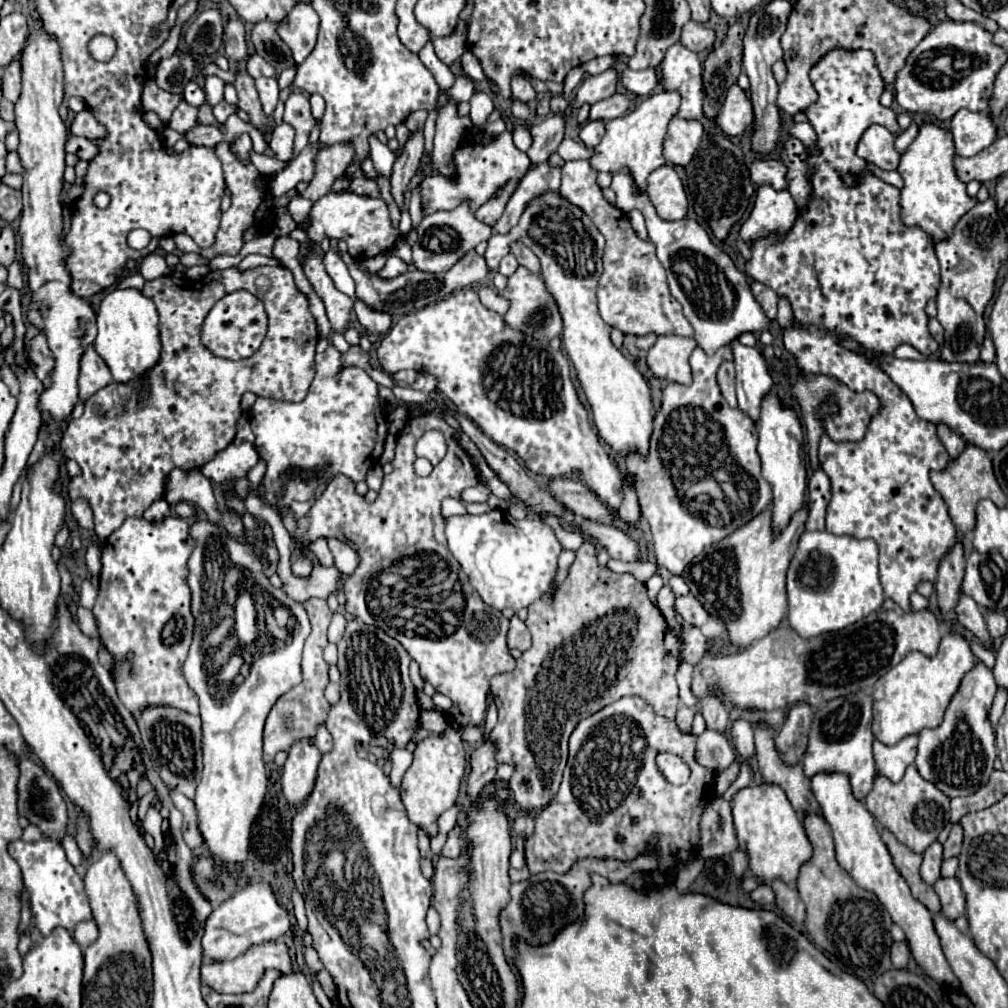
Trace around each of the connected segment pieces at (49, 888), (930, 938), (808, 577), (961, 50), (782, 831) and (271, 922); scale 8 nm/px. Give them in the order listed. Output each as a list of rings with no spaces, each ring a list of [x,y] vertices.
[[[17,839],[9,845],[9,853],[19,863],[23,871],[23,881],[31,893],[31,911],[33,911],[31,927],[39,927],[41,933],[47,935],[55,927],[65,927],[73,931],[79,921],[91,919],[91,907],[83,889],[83,879],[75,873],[75,867],[67,861],[59,841],[41,839],[35,843],[25,843]]]
[[[819,773],[811,779],[811,789],[813,789],[815,799],[821,805],[825,821],[831,827],[839,865],[853,877],[853,881],[857,881],[857,885],[875,893],[877,899],[881,901],[881,905],[885,905],[893,923],[897,923],[905,931],[913,959],[927,973],[927,977],[939,985],[959,989],[961,987],[959,979],[953,975],[953,971],[943,955],[939,937],[935,933],[933,913],[929,913],[929,909],[925,909],[925,905],[921,905],[917,899],[911,897],[909,885],[897,873],[897,869],[889,857],[889,851],[885,849],[885,843],[881,841],[881,835],[875,827],[873,815],[865,809],[865,805],[861,801],[857,801],[853,797],[851,787],[849,787],[849,777],[845,777],[841,773]]]
[[[805,531],[787,571],[789,625],[803,637],[841,631],[877,611],[885,597],[879,581],[879,549],[873,539],[833,535],[829,531]]]
[[[943,21],[907,57],[905,67],[895,77],[895,101],[907,113],[949,121],[961,107],[985,111],[993,81],[1005,65],[1007,53],[993,45],[993,37],[979,23]]]
[[[761,783],[741,789],[733,799],[733,819],[739,845],[749,857],[749,869],[761,883],[773,883],[775,879],[793,885],[799,869],[811,859],[813,849],[805,835],[803,823],[789,805],[785,793],[777,785]]]
[[[259,881],[239,889],[231,899],[213,909],[207,919],[203,949],[205,959],[209,961],[229,961],[245,953],[253,945],[261,945],[267,941],[275,941],[283,937],[291,929],[291,915],[277,903],[277,897],[269,883]]]

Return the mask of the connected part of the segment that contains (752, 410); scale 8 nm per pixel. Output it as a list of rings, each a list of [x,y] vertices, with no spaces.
[[[737,339],[731,343],[733,363],[737,369],[737,399],[739,409],[757,423],[761,415],[761,401],[773,389],[767,361],[755,347],[745,347]]]

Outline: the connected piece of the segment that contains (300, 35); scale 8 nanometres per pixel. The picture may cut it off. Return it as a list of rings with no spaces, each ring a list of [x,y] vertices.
[[[297,3],[295,9],[289,13],[289,19],[277,27],[279,37],[291,49],[297,65],[301,65],[301,61],[305,61],[313,51],[317,31],[319,31],[319,17],[315,9],[305,3]]]

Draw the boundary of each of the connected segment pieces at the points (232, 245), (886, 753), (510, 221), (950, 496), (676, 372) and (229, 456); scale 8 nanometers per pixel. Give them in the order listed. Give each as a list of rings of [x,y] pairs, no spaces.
[[[217,143],[215,145],[215,153],[217,157],[221,159],[223,163],[223,169],[225,169],[225,179],[227,179],[227,187],[231,191],[231,207],[223,213],[221,217],[221,227],[219,227],[219,233],[217,233],[217,241],[213,247],[209,249],[201,249],[199,245],[195,245],[195,241],[185,235],[185,233],[179,233],[179,235],[173,235],[173,241],[177,245],[177,249],[185,251],[185,253],[197,253],[205,259],[213,259],[217,255],[239,255],[241,247],[243,247],[243,233],[253,227],[257,223],[255,219],[255,213],[261,205],[261,201],[267,197],[267,189],[263,189],[261,185],[257,185],[257,177],[259,177],[259,171],[253,167],[253,163],[243,163],[239,161],[239,157],[233,153],[231,149],[231,143]]]
[[[915,735],[901,739],[895,747],[887,747],[879,741],[875,741],[873,743],[873,757],[875,757],[877,775],[883,775],[893,783],[901,781],[905,769],[909,765],[913,765],[915,753],[917,753],[917,737]]]
[[[539,163],[535,169],[531,169],[519,183],[517,191],[511,195],[501,219],[497,221],[495,225],[497,233],[509,233],[513,225],[519,223],[519,217],[525,211],[525,205],[529,205],[529,201],[533,201],[533,197],[539,197],[541,193],[557,191],[559,183],[561,183],[559,167],[551,167],[549,163]]]
[[[967,445],[965,451],[953,459],[953,463],[941,471],[941,473],[933,473],[931,475],[931,481],[933,481],[933,487],[937,489],[937,493],[943,497],[947,509],[949,509],[949,517],[955,525],[955,529],[959,533],[967,533],[967,531],[973,531],[975,529],[975,507],[977,507],[977,501],[981,499],[991,499],[997,507],[1005,507],[1007,499],[1001,491],[1001,487],[997,485],[997,479],[993,475],[993,467],[991,467],[991,459],[985,455],[983,449],[977,449],[975,445]]]
[[[661,335],[655,345],[647,351],[647,365],[659,377],[667,381],[677,381],[681,385],[691,385],[689,355],[695,349],[693,337]]]
[[[241,443],[241,445],[229,445],[227,449],[221,449],[221,453],[217,453],[217,457],[213,457],[213,461],[207,461],[205,465],[201,465],[201,473],[213,481],[217,481],[219,485],[223,485],[223,481],[229,481],[231,485],[235,485],[235,479],[247,475],[247,471],[251,467],[255,467],[257,463],[257,451],[251,443]]]

